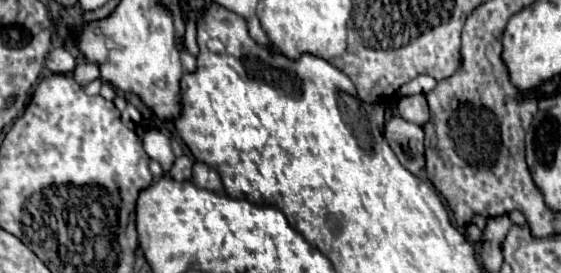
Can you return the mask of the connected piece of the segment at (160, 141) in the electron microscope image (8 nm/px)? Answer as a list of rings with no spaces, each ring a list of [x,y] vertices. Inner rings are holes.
[[[152,129],[152,131],[146,131],[144,135],[144,151],[150,155],[150,159],[158,161],[164,169],[164,173],[168,173],[172,169],[172,163],[174,163],[174,153],[170,149],[170,141],[166,135],[162,135],[160,131]]]

